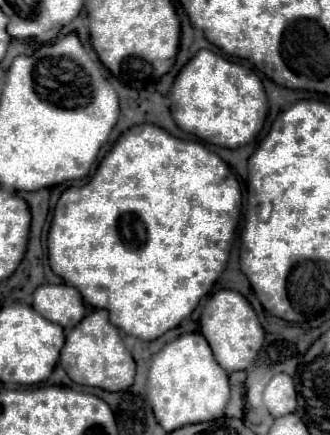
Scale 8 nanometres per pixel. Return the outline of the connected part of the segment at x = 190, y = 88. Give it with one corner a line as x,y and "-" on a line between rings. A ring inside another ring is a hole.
201,49
177,75
171,87
171,112
183,131
199,141
219,147
237,148
259,135
267,115
267,95
259,77
239,63

